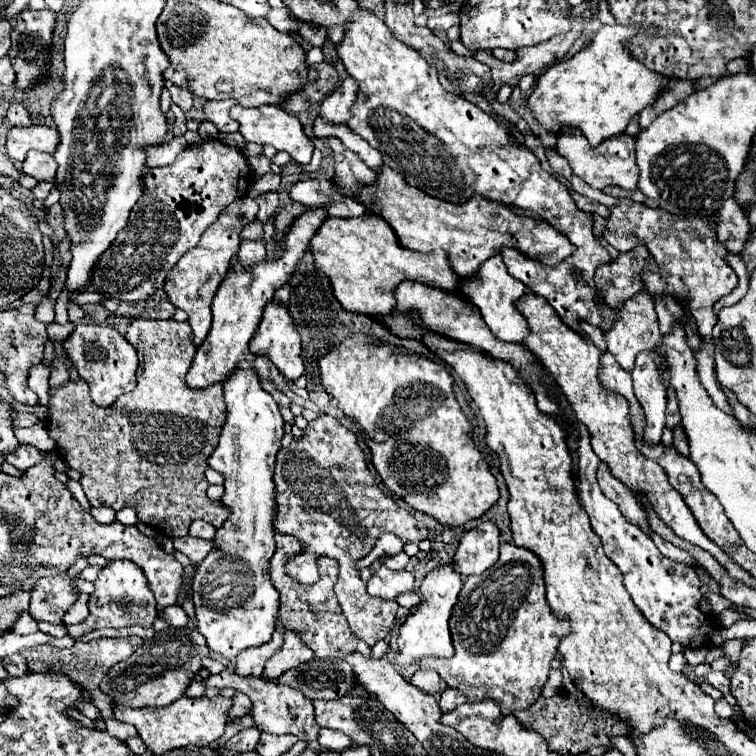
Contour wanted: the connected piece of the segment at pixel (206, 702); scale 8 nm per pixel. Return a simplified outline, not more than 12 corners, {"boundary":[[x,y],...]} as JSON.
{"boundary":[[231,698],[175,700],[167,708],[115,706],[151,754],[211,746]]}

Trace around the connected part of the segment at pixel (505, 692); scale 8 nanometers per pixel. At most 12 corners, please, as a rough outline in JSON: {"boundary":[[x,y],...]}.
{"boundary":[[513,542],[469,576],[453,658],[419,658],[469,702],[531,706],[569,620]]}

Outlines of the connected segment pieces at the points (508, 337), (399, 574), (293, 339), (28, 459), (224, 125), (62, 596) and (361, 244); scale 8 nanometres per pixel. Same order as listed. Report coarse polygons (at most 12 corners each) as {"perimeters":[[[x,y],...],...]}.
{"perimeters":[[[501,256],[463,280],[489,330],[505,342],[529,336],[515,302],[525,294]],[[383,562],[367,582],[367,592],[397,598],[413,590],[413,574]],[[275,298],[251,340],[287,380],[305,374],[301,334]],[[17,446],[5,456],[9,464],[25,472],[43,460],[33,446]],[[207,100],[203,114],[219,132],[235,132],[235,100]],[[65,570],[37,580],[29,612],[59,624],[79,592]],[[377,214],[311,238],[345,310],[395,316],[395,288],[461,294],[447,252],[399,244]]]}

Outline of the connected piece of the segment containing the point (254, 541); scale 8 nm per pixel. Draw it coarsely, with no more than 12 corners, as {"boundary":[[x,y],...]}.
{"boundary":[[235,368],[227,404],[227,612],[217,556],[197,630],[227,660],[271,640],[277,402]]}

